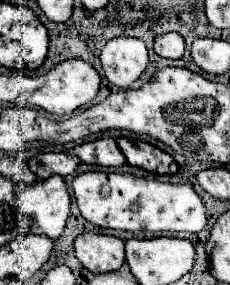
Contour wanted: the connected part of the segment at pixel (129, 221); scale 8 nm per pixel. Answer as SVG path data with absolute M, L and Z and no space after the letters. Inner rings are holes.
M92 171L78 175L72 183L72 189L82 217L96 227L110 227L134 233L136 231L200 233L206 227L204 201L190 185L172 185L124 173L106 175L104 171ZM134 201L140 203L140 211L130 211L130 205Z

